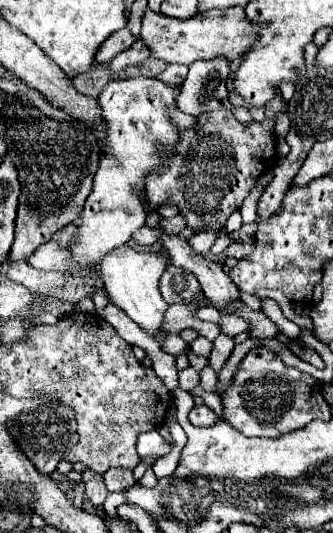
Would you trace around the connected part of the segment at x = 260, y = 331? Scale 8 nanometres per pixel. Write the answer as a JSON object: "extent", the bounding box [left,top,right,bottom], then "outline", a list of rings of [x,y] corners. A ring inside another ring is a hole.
{"extent":[244,306,278,338],"outline":[[[246,306],[244,318],[248,318],[248,320],[252,322],[250,334],[252,334],[254,338],[274,338],[276,332],[278,332],[278,326],[276,326],[274,322],[270,322],[264,312],[254,312],[254,310],[250,310],[250,308]]]}

